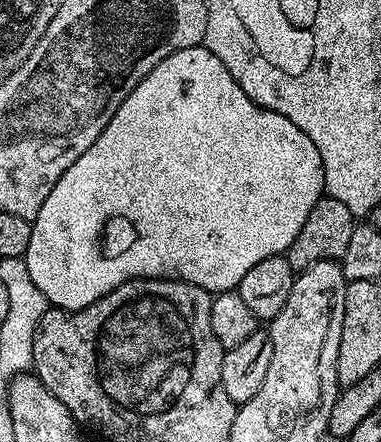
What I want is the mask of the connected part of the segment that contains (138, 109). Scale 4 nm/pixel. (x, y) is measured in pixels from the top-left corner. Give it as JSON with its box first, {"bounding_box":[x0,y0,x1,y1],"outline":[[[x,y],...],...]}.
{"bounding_box":[23,46,325,312],"outline":[[[197,46],[195,48],[183,48],[158,62],[134,90],[118,106],[114,118],[98,134],[96,141],[58,178],[54,190],[50,190],[46,202],[42,202],[42,210],[38,210],[36,219],[32,221],[32,233],[30,234],[30,246],[26,246],[23,260],[26,262],[26,270],[30,270],[30,278],[34,278],[34,286],[42,290],[42,294],[48,299],[53,308],[62,308],[66,312],[77,312],[80,308],[90,306],[98,302],[110,290],[122,286],[131,280],[181,280],[187,284],[198,286],[202,290],[211,292],[230,292],[239,289],[242,278],[246,278],[251,268],[258,266],[262,258],[279,256],[287,253],[288,245],[294,242],[298,236],[298,230],[306,226],[306,218],[310,218],[310,210],[314,210],[320,197],[325,195],[324,167],[318,150],[313,148],[310,138],[290,122],[290,118],[282,118],[274,110],[266,110],[258,106],[238,86],[214,58],[210,49]]]}

